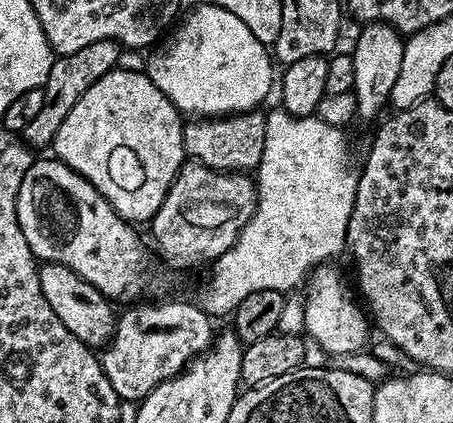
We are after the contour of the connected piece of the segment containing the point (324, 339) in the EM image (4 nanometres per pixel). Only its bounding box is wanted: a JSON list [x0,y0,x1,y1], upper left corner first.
[304,263,371,355]

